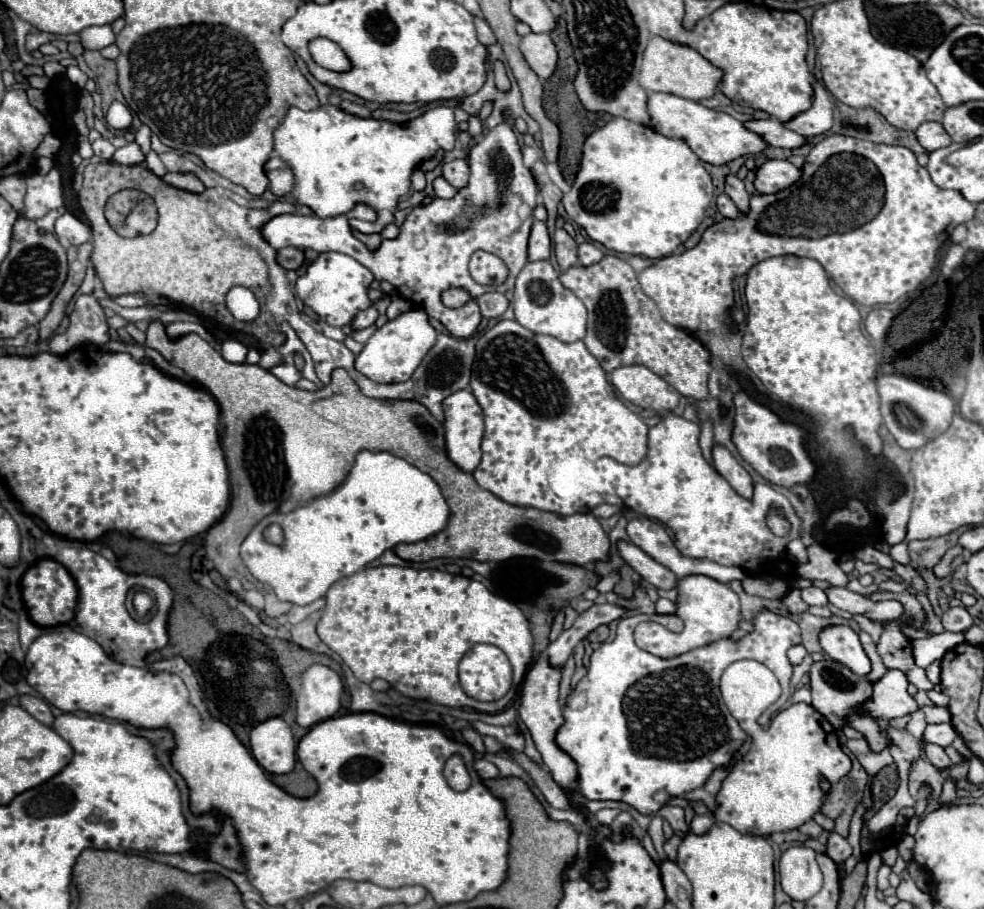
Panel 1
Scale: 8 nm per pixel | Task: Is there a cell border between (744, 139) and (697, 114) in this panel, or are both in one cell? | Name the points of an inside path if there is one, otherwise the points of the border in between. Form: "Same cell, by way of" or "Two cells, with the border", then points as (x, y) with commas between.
Same cell, by way of (734, 129), (712, 126)

